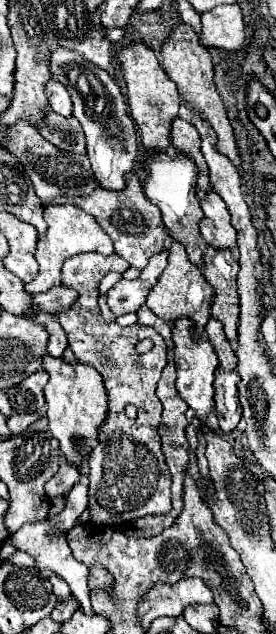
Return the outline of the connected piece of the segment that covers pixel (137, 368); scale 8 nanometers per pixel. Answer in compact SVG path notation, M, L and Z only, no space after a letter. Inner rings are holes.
M77 254L63 264L63 286L73 288L79 292L79 298L71 304L69 310L61 312L57 318L67 332L69 338L69 348L75 354L77 360L91 364L101 376L103 384L107 390L107 400L109 400L109 416L105 418L105 424L99 428L99 444L93 448L89 454L89 516L91 522L99 524L123 524L131 522L143 516L151 514L167 514L171 510L171 472L165 464L165 456L161 452L161 440L159 440L159 422L161 422L161 402L155 396L155 386L161 378L161 372L167 364L167 346L163 338L159 336L157 330L141 324L133 324L129 328L121 328L115 322L105 322L97 304L99 298L99 282L107 272L125 272L129 268L127 260L121 260L121 256L111 254L111 256L101 256L101 254ZM143 338L153 340L153 348L147 354L137 354L135 344L141 342ZM133 404L137 406L139 414L135 420L129 420L125 416L125 406Z

